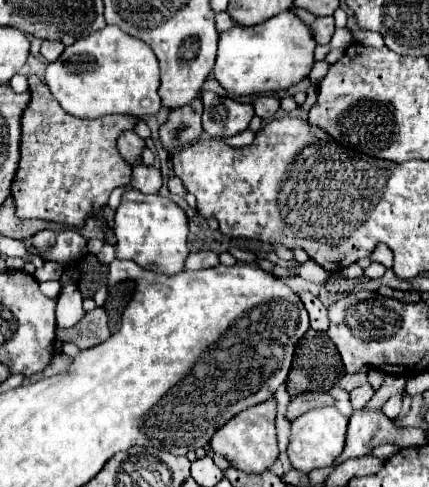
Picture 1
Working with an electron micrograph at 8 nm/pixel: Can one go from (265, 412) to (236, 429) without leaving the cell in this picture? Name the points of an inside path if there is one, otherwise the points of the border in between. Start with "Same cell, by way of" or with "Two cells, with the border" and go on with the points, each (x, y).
Same cell, by way of (250, 418)

